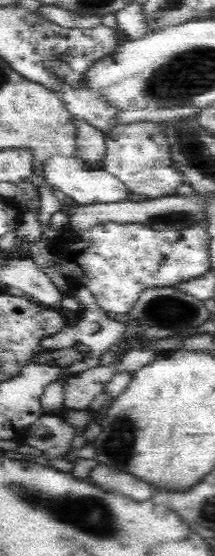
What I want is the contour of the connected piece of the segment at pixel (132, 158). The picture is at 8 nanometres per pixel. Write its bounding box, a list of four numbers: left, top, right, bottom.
[101,121,184,198]

